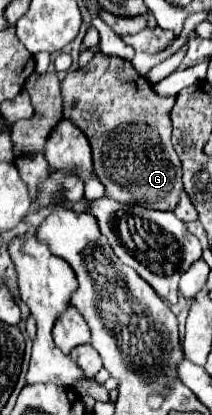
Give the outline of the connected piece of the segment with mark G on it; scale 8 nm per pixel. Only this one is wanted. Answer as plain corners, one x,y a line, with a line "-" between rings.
94,53
86,67
70,71
62,81
64,97
64,119
72,121
88,137
92,147
94,171
100,183
106,187
106,195
130,205
140,205
146,209
172,211
178,203
182,191
182,169
180,159
170,143
172,121
170,111
174,107
174,97
158,97
146,77
138,75
130,61
118,55

